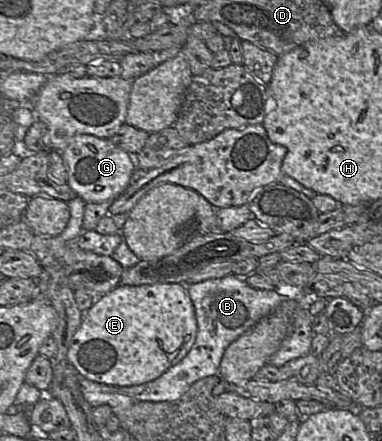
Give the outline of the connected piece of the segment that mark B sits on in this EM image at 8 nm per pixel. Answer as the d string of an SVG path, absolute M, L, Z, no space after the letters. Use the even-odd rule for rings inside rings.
M230 274L222 278L207 279L187 285L197 320L196 340L176 365L160 377L135 386L113 386L90 381L79 374L82 394L92 407L109 405L115 410L124 410L138 402L173 402L178 400L197 381L220 375L220 363L226 348L262 318L270 315L287 299L287 292L255 289L250 287L246 277Z

